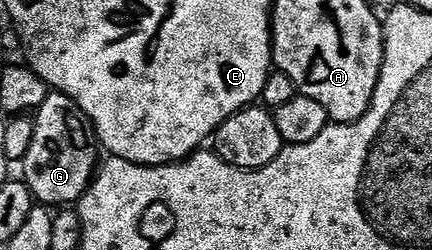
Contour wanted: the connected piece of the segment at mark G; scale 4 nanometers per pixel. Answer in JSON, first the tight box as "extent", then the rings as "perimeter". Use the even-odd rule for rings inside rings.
{"extent":[22,90,98,206],"perimeter":[[[55,90],[34,113],[34,142],[22,161],[22,179],[32,191],[33,201],[40,206],[75,205],[92,183],[98,171],[98,141],[92,124],[76,103]]]}

